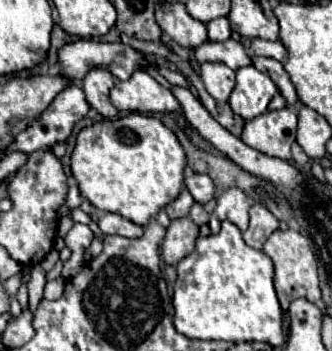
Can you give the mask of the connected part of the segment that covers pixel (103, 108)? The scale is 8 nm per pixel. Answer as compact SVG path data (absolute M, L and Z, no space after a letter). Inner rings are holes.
M101 68L89 70L87 76L83 78L83 92L89 106L95 108L105 118L113 118L117 114L117 110L109 100L109 90L113 88L113 84L115 84L115 78Z

